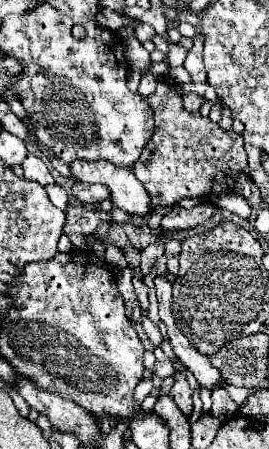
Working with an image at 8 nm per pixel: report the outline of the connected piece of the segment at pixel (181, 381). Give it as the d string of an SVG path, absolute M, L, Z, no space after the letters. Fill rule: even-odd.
M175 371L173 379L175 379L175 383L173 383L173 389L171 389L169 395L175 401L175 405L181 409L181 413L185 417L189 417L191 411L193 411L193 403L191 403L191 395L193 393L191 393L191 387L187 385L187 379L183 377L181 371Z

